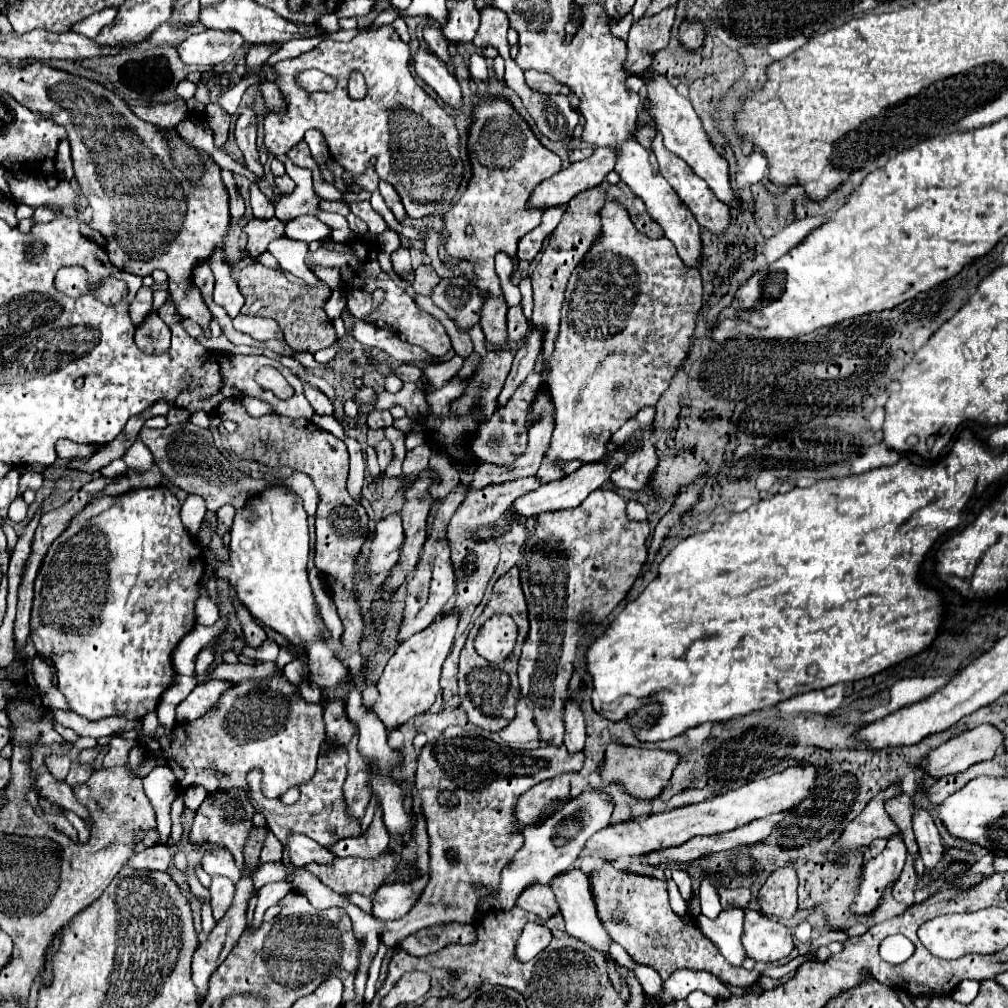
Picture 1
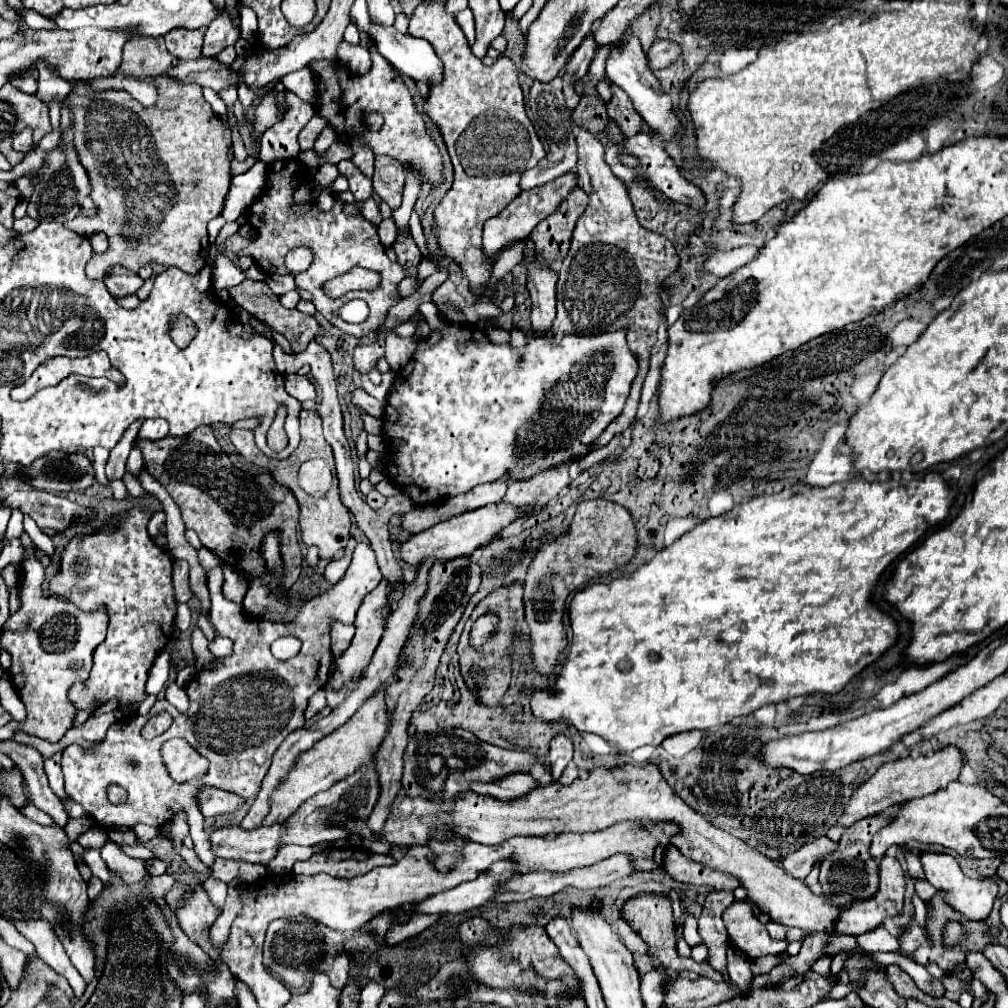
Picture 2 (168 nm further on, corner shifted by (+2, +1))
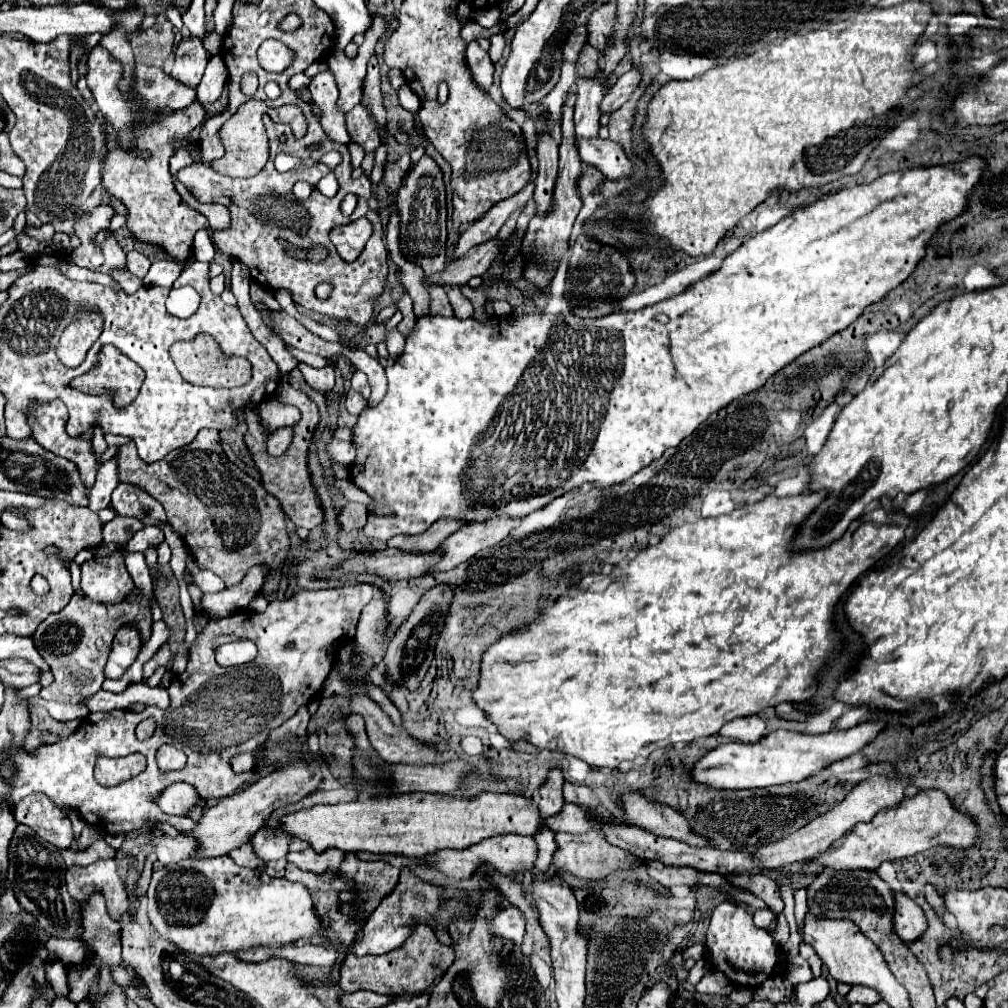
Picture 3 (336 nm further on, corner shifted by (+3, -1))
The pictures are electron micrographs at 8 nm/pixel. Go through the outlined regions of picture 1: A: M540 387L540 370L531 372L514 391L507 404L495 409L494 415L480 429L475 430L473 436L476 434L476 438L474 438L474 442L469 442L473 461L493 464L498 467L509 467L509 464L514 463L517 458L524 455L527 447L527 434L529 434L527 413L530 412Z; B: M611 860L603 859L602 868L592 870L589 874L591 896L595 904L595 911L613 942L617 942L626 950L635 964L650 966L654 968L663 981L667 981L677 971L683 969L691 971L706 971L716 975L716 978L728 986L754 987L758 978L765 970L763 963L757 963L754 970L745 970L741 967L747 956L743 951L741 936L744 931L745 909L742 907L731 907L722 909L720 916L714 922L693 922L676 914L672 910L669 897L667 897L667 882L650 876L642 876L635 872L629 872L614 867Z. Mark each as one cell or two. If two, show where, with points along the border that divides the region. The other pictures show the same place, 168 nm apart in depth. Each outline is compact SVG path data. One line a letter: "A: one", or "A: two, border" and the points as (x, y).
A: one
B: two, border (698, 924), (698, 927), (721, 955), (729, 963), (740, 967)

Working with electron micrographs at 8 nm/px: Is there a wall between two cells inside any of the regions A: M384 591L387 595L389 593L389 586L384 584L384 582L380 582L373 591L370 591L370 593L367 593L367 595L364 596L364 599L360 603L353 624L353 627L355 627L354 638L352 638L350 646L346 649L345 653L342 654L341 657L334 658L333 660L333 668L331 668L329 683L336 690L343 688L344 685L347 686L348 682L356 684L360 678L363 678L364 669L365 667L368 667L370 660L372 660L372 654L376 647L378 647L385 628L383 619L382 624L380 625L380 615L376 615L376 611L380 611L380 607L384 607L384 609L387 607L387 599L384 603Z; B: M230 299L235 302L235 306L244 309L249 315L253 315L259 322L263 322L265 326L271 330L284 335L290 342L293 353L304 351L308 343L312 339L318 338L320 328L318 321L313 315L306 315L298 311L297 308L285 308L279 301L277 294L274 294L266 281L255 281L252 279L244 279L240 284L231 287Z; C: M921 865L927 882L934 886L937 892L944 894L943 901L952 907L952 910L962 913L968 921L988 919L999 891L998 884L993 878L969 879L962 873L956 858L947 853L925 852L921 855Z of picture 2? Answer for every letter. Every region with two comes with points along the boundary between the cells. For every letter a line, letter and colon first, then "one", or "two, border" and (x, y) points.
A: one
B: one
C: one

